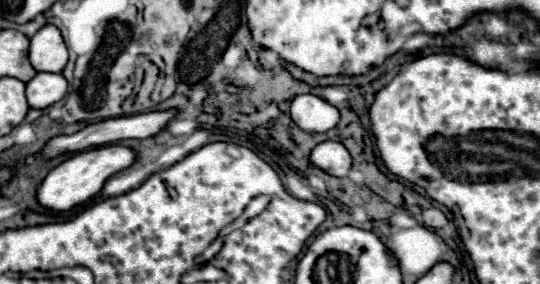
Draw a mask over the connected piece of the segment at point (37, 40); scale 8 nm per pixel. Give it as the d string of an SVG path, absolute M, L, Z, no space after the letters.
M52 23L44 25L30 39L30 63L36 71L60 73L66 67L68 49L60 35L60 29Z

